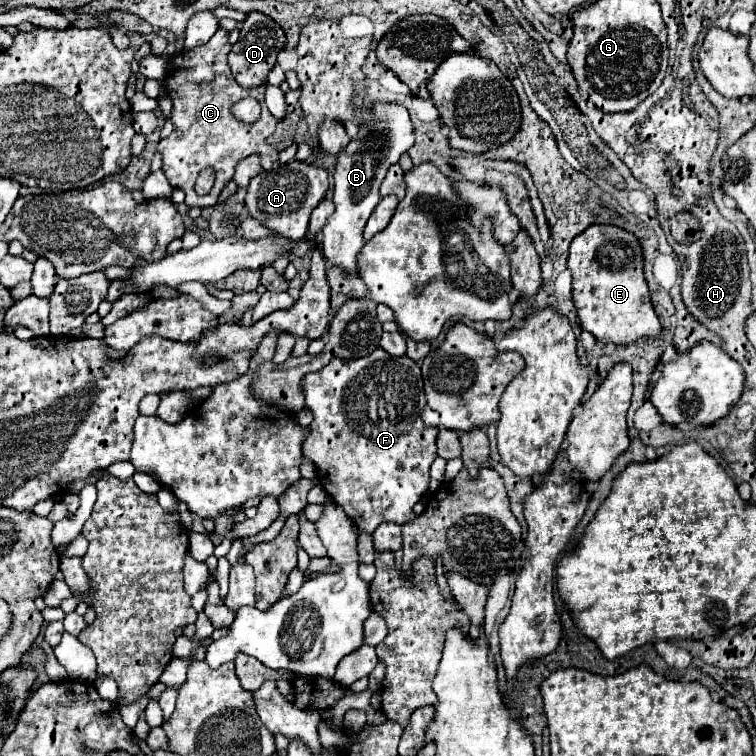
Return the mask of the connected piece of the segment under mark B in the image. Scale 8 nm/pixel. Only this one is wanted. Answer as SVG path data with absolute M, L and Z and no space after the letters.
M375 102L373 104L373 122L375 122L375 126L371 126L371 128L363 128L365 124L361 124L361 128L359 128L359 138L369 138L369 140L363 140L363 142L351 140L343 148L343 152L337 154L337 164L335 164L335 172L333 172L333 178L335 178L335 192L333 192L335 212L331 214L331 220L327 220L327 224L321 230L321 238L323 238L321 246L323 246L323 254L325 254L327 264L329 266L343 266L345 270L349 270L349 274L355 274L355 276L359 276L359 272L357 272L357 254L365 244L363 228L365 228L365 222L371 216L373 208L381 200L379 186L381 186L381 182L383 182L383 178L387 174L387 168L391 164L399 162L399 158L405 152L409 152L409 148L415 142L413 124L411 124L411 118L409 118L409 112L407 112L405 106L399 106L395 102Z

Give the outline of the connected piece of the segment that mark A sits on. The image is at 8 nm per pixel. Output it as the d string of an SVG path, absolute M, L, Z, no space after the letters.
M293 160L289 164L283 164L277 172L257 174L247 188L245 206L251 214L251 218L261 222L265 228L269 228L281 236L287 236L291 240L299 240L307 234L309 216L311 216L313 208L325 198L327 188L329 188L329 180L327 180L327 172L323 168Z

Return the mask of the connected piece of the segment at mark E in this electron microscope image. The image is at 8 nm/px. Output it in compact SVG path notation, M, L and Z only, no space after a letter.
M599 224L589 226L585 232L581 232L575 238L575 242L571 242L567 268L573 274L573 302L579 314L579 324L583 330L591 332L599 342L631 344L639 338L649 338L659 334L661 324L651 306L649 288L643 278L643 250L631 232L625 232L617 226L599 226Z

